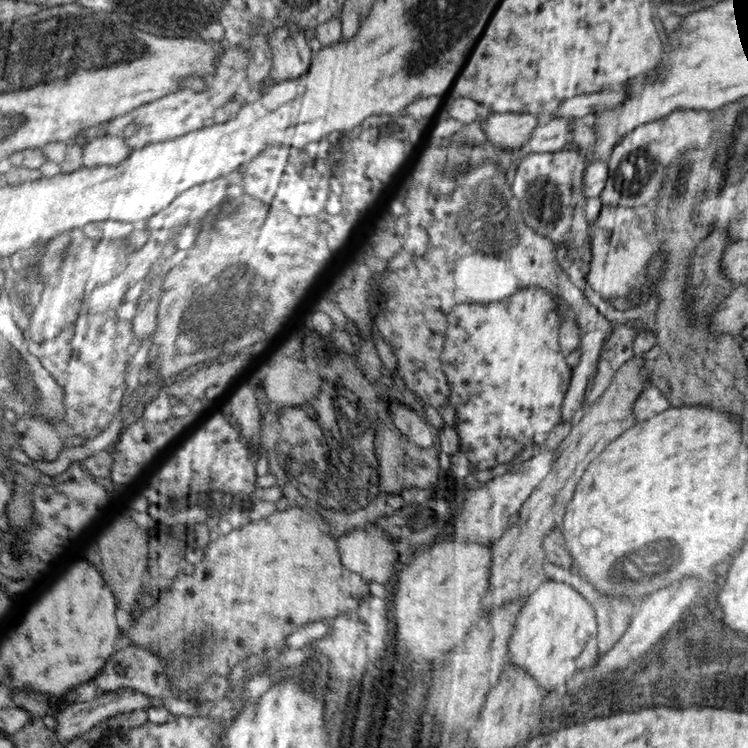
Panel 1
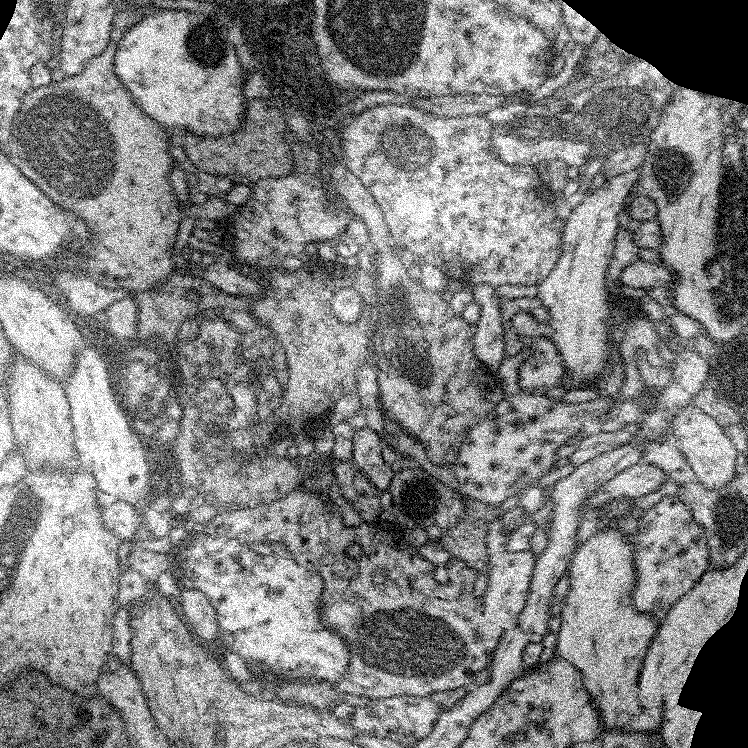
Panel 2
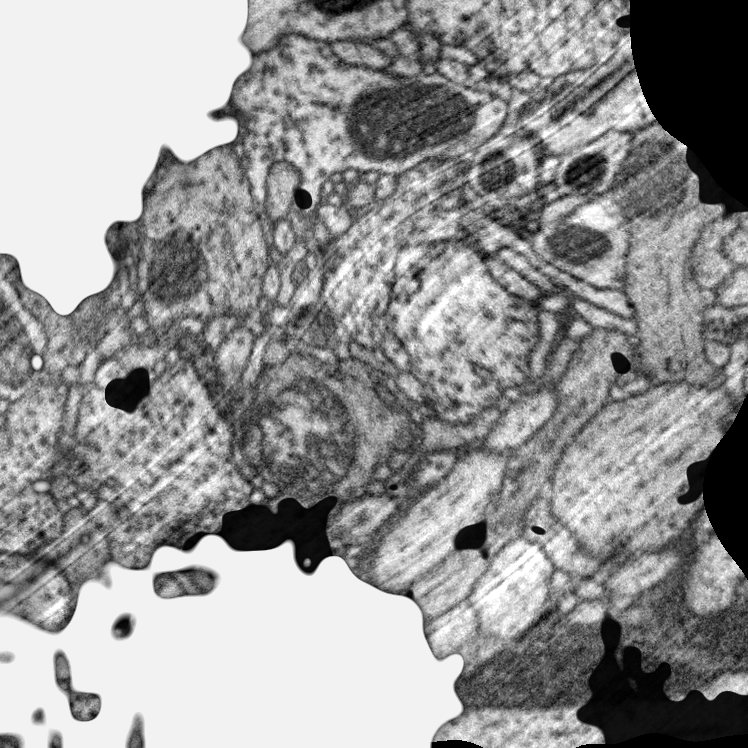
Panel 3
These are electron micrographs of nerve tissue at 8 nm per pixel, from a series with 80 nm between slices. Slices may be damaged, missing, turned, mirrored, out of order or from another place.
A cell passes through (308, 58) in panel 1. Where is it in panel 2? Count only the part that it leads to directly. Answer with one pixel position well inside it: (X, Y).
(640, 480)

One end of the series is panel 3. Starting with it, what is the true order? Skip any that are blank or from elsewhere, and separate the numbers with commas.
3, 1, 2

